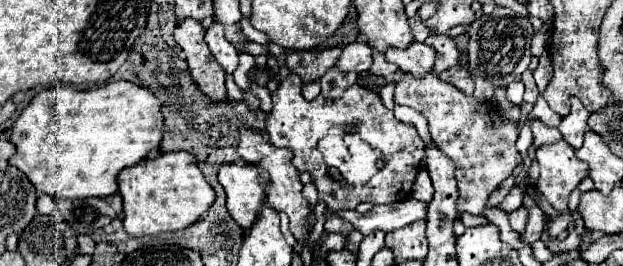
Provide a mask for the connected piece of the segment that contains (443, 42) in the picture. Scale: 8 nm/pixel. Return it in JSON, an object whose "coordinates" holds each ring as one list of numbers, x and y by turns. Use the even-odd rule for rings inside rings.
{"coordinates":[[429,36,425,40,429,46,435,48,437,58,435,58,435,74,441,74,443,70,455,66,459,62,459,50,455,48,455,42,451,36]]}

